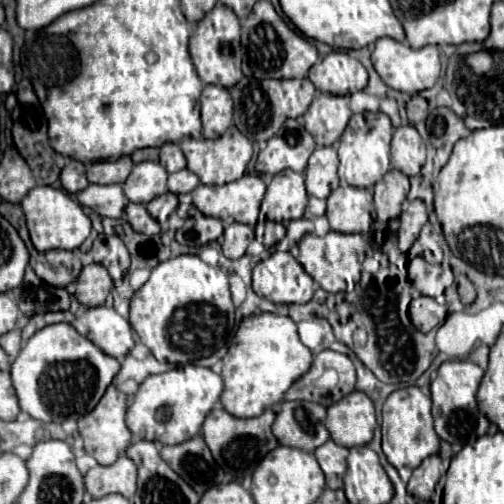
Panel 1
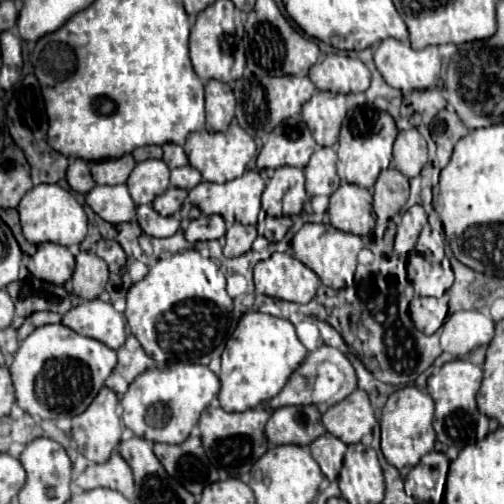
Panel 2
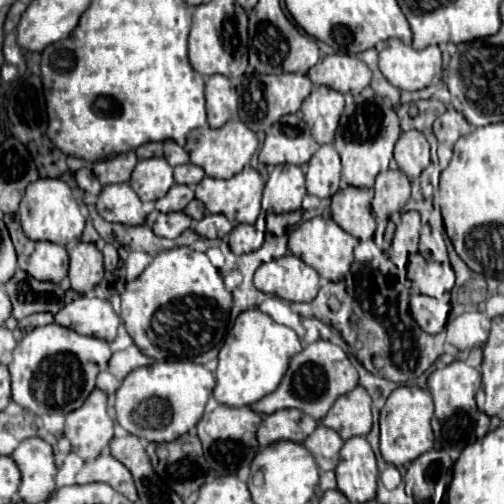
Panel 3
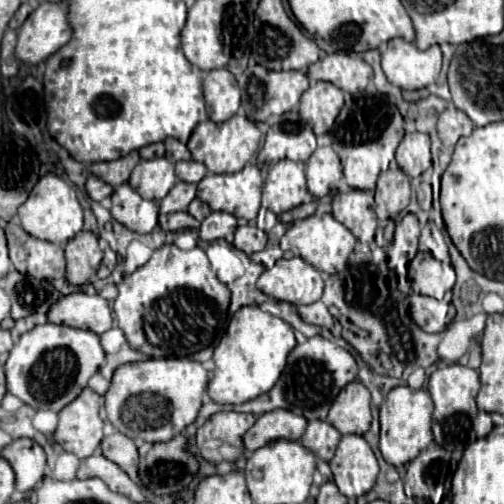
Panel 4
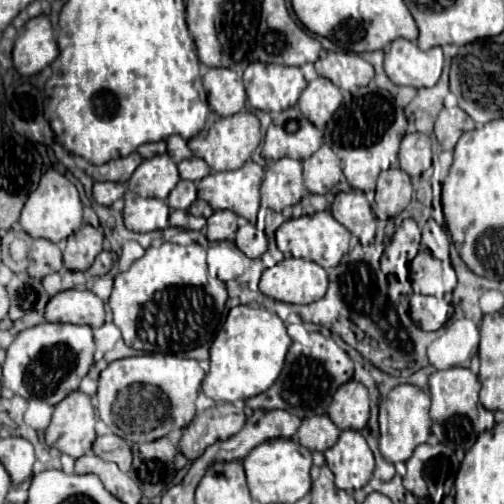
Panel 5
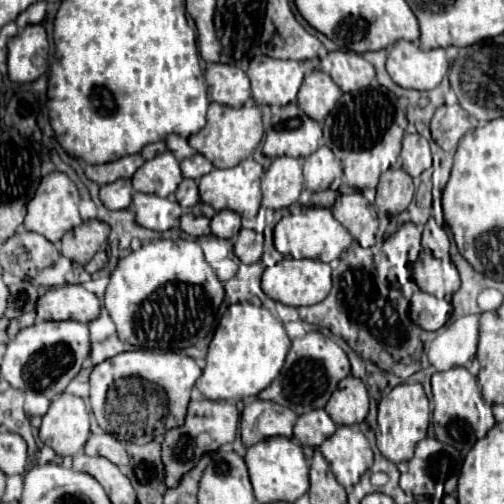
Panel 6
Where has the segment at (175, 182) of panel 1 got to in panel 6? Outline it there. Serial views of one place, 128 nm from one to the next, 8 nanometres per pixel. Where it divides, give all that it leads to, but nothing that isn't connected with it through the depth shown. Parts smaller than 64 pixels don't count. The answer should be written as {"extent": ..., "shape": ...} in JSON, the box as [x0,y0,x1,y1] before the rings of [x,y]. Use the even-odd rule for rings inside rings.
{"extent":[180,154,214,180],"shape":[[[194,154],[192,158],[186,158],[180,162],[180,170],[184,178],[192,178],[192,180],[200,180],[202,176],[206,176],[208,172],[214,170],[214,166],[202,156],[202,154]]]}

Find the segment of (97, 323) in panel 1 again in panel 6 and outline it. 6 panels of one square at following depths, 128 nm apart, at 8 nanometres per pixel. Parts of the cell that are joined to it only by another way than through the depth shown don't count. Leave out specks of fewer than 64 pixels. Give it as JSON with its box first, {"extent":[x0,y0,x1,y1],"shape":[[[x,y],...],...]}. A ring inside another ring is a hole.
{"extent":[36,284,100,322],"shape":[[[64,284],[42,294],[36,310],[42,320],[92,322],[100,314],[100,300],[80,284]]]}

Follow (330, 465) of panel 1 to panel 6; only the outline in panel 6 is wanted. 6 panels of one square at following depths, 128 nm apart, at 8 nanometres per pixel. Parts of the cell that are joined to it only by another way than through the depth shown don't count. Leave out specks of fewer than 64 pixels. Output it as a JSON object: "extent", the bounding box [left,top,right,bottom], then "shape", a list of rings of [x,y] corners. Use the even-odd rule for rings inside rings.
{"extent":[294,410,336,448],"shape":[[[312,410],[304,416],[298,416],[298,422],[294,426],[296,442],[312,448],[318,448],[334,432],[336,432],[336,424],[324,410]]]}

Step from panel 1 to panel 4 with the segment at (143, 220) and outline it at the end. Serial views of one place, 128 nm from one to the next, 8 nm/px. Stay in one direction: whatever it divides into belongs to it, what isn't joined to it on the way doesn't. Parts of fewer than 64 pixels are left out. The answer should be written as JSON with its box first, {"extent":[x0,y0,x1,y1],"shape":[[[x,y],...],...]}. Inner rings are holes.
{"extent":[158,212,200,232],"shape":[[[174,212],[174,214],[160,214],[158,224],[164,232],[178,232],[186,228],[198,228],[200,222],[192,218],[188,212]]]}

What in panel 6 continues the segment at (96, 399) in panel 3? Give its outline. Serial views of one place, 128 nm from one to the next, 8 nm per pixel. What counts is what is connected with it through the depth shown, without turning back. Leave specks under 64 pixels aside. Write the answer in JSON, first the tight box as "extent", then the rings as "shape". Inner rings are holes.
{"extent":[40,392,90,456],"shape":[[[62,392],[60,396],[56,396],[50,404],[48,414],[42,418],[40,440],[46,446],[50,446],[58,456],[74,456],[82,452],[88,436],[90,436],[90,416],[88,416],[84,400],[68,392]]]}

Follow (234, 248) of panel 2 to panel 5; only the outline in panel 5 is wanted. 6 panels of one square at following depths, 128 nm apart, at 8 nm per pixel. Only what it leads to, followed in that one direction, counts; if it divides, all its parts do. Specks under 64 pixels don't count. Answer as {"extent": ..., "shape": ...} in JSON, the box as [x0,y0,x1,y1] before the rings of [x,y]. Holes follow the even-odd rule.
{"extent":[236,224,268,258],"shape":[[[246,224],[236,232],[236,246],[250,258],[258,258],[267,251],[268,237],[254,224]]]}

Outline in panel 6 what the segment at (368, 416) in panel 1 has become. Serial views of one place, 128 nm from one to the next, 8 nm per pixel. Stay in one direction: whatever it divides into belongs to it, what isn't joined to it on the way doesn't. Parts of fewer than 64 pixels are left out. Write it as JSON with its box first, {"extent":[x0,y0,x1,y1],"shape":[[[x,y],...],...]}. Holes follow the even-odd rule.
{"extent":[326,376,368,426],"shape":[[[346,376],[328,400],[326,412],[338,426],[360,424],[368,414],[368,390],[364,382]]]}

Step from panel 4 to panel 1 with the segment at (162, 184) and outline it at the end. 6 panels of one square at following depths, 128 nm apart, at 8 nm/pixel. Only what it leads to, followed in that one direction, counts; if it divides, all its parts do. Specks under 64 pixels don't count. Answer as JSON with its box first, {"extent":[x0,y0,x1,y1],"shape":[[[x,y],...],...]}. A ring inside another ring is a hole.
{"extent":[124,162,168,204],"shape":[[[140,162],[124,182],[124,194],[130,202],[148,204],[152,198],[168,192],[166,178],[168,172],[160,162]]]}

